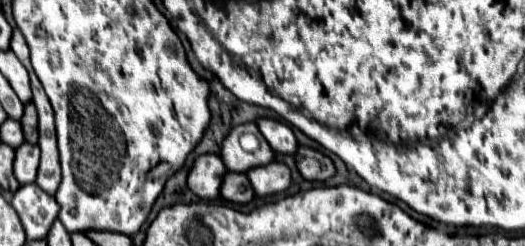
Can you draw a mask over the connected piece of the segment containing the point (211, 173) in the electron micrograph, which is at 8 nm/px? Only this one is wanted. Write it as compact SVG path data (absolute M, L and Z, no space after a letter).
M218 154L198 156L188 172L188 188L204 200L214 200L220 196L220 184L224 174L226 168Z

